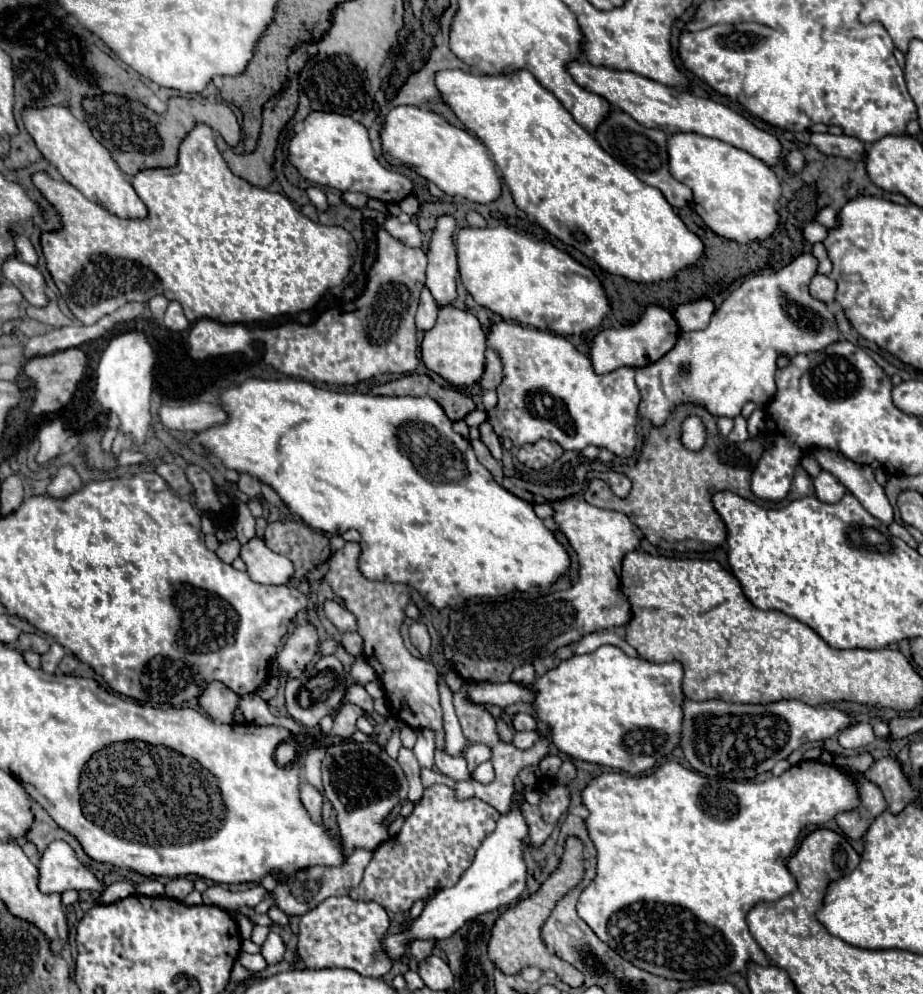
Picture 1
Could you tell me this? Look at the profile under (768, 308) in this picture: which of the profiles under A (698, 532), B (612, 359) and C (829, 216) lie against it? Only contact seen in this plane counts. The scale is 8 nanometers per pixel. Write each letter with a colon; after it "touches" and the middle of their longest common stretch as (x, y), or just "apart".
A: touches (681, 403)
B: touches (662, 356)
C: apart

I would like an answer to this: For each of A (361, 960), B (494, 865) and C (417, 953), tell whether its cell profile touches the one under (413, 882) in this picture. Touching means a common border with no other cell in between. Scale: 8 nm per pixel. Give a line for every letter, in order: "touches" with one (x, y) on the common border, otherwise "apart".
A: touches (370, 900)
B: touches (471, 861)
C: apart

